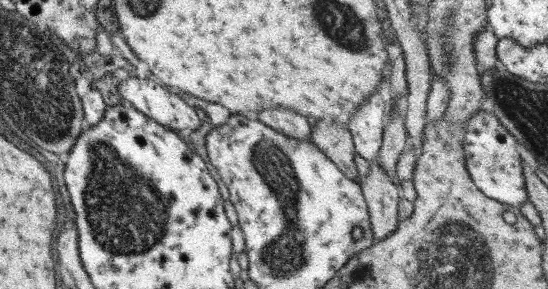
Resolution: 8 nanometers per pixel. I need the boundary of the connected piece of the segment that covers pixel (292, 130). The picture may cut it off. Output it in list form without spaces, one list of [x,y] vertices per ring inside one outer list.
[[[263,110],[257,114],[257,121],[273,130],[278,130],[284,136],[296,138],[296,140],[306,140],[310,136],[309,124],[305,118],[301,118],[295,112],[289,110]]]

